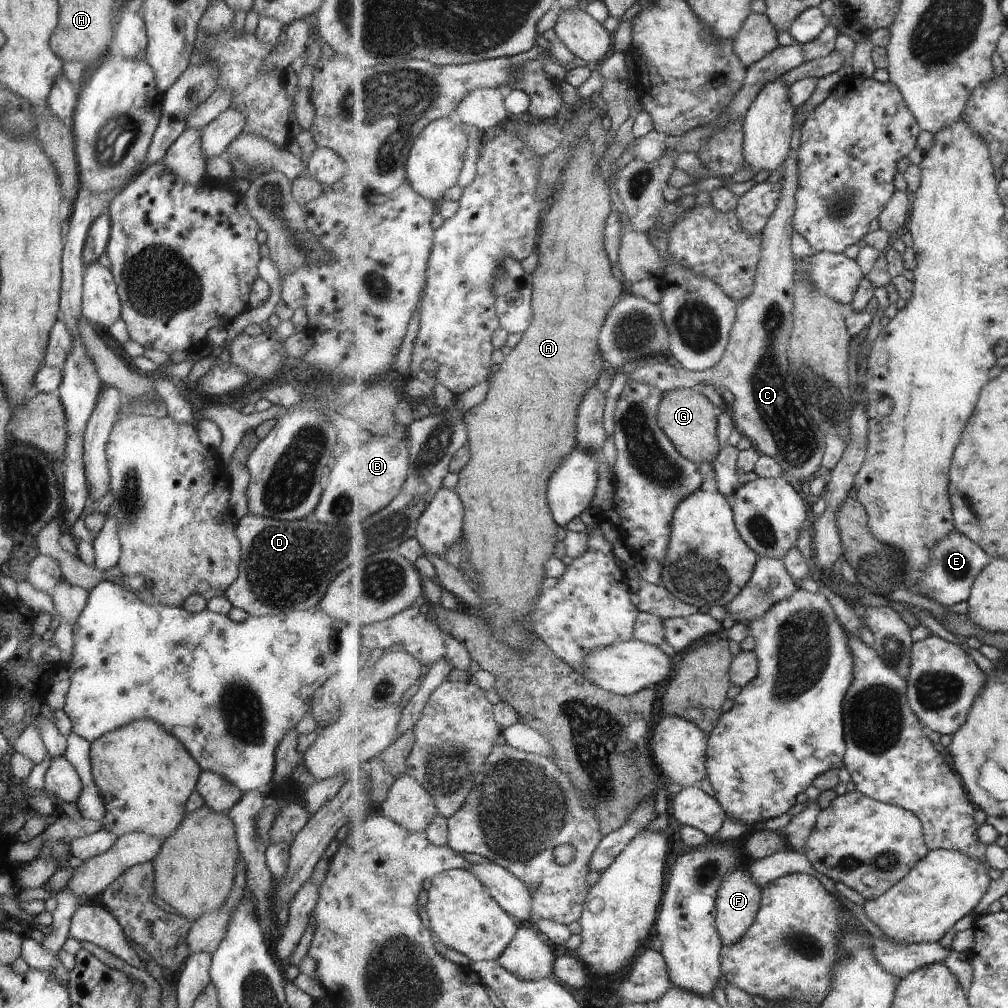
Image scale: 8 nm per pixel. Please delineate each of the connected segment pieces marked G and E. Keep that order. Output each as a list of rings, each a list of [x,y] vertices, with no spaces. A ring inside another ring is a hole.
[[[691,387],[665,393],[658,413],[661,429],[674,442],[678,452],[697,466],[701,463],[713,464],[722,451],[723,444],[718,438],[718,418],[717,406],[707,396],[695,392]]]
[[[955,529],[932,551],[932,564],[926,571],[920,587],[927,598],[939,602],[945,608],[959,602],[968,603],[977,578],[993,560],[983,548]]]

